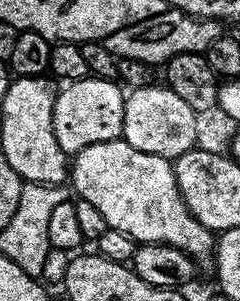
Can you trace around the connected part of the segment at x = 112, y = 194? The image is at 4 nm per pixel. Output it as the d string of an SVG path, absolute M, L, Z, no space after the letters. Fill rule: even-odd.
M113 139L100 145L88 145L79 155L72 159L72 183L78 190L78 199L88 201L100 209L104 216L107 228L111 231L128 233L134 238L135 244L140 243L167 243L183 251L195 261L201 261L215 254L216 235L209 231L200 221L196 221L194 214L188 209L184 197L178 188L178 182L174 176L174 164L169 159L153 155L152 153L140 153L140 149L132 149L126 140Z

